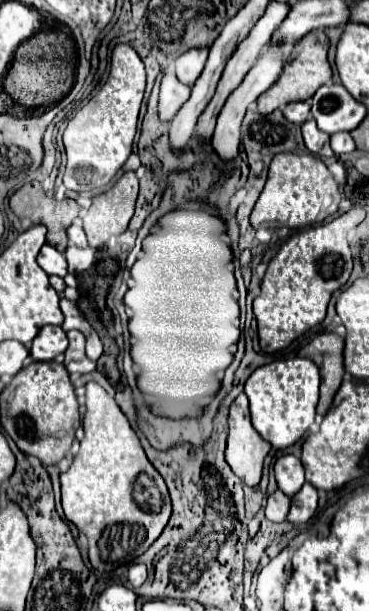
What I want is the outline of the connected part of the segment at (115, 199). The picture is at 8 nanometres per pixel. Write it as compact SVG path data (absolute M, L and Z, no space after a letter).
M124 173L116 185L92 199L92 207L84 215L84 231L92 249L102 247L112 235L126 231L138 197L138 179Z

